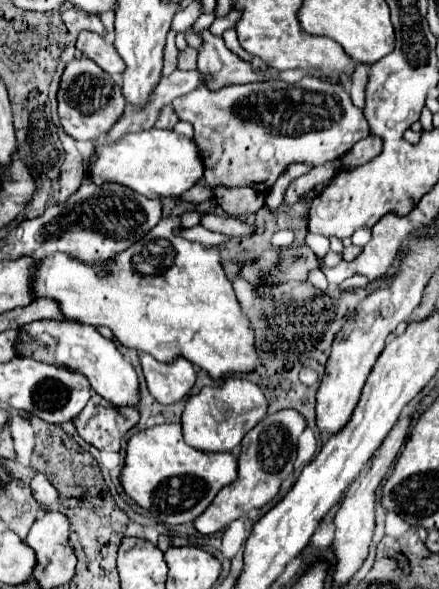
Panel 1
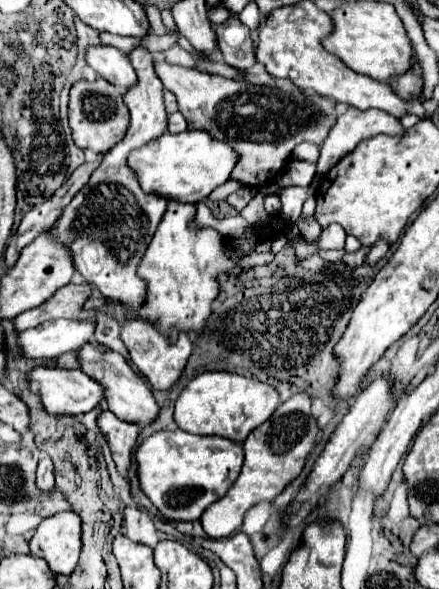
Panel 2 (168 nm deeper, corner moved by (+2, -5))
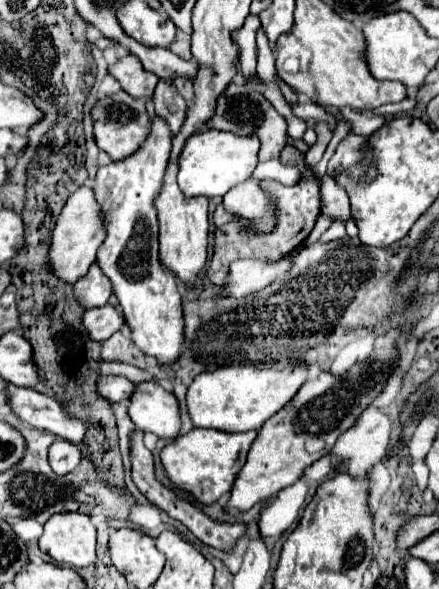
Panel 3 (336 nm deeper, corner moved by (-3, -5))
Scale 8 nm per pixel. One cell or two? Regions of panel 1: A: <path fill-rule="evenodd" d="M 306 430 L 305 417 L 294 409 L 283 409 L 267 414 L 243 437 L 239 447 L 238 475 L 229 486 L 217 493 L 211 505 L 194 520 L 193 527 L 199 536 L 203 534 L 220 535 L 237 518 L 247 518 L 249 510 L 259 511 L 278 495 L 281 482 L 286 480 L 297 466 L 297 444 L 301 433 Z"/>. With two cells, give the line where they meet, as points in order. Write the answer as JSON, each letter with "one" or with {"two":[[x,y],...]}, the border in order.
{"A":"one"}

